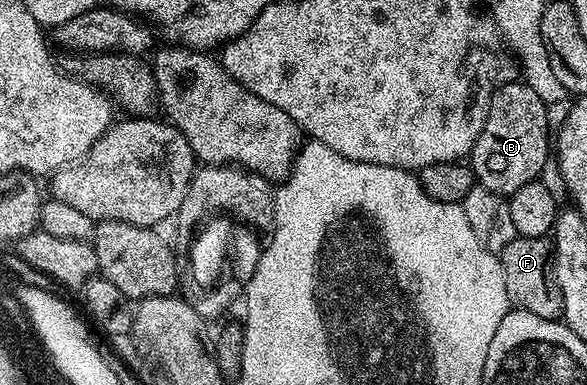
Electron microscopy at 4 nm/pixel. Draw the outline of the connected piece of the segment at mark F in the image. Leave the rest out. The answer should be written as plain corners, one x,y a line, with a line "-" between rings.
517,235
510,245
498,252
502,277
506,281
508,302
513,308
534,313
534,317
559,320
564,313
564,298
558,289
554,266
554,243
548,237

